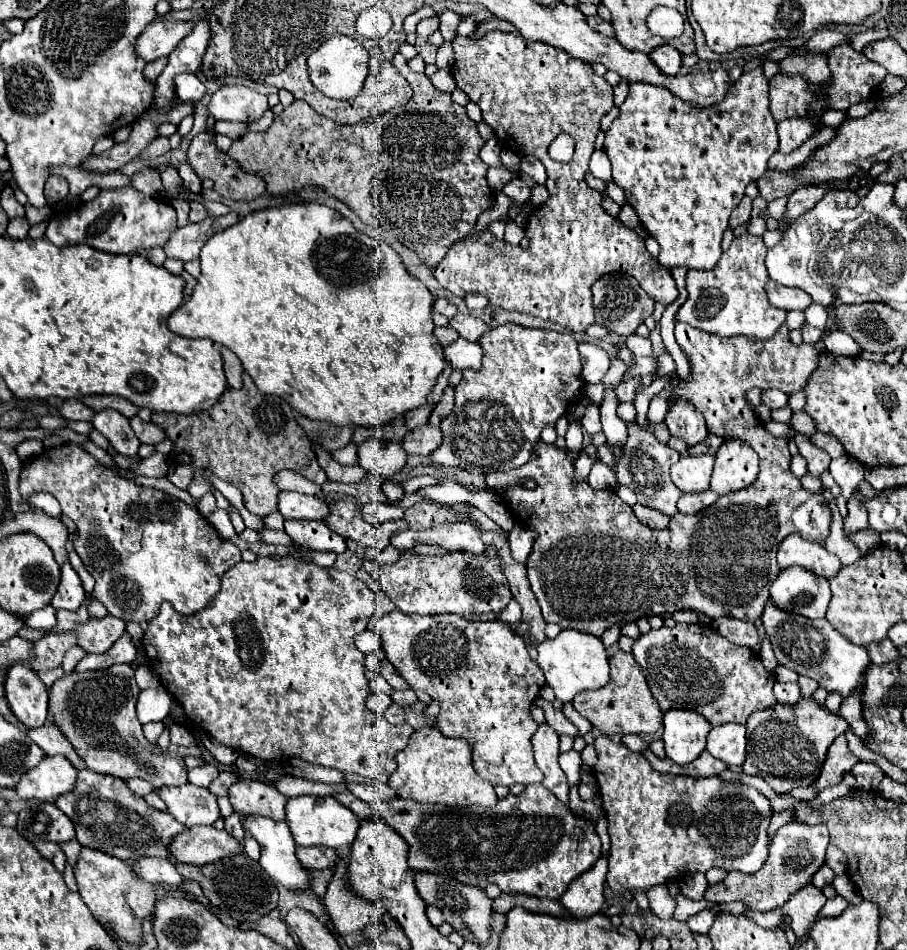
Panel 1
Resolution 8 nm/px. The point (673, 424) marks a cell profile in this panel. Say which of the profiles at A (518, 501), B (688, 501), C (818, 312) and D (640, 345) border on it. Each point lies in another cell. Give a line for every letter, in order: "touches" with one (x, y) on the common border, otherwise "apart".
A: touches (695, 409)
B: apart
C: apart
D: apart

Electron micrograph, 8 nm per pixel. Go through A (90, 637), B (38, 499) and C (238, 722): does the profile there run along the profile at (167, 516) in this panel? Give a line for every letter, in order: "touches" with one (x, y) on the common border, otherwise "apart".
A: touches (117, 617)
B: touches (51, 495)
C: touches (199, 610)

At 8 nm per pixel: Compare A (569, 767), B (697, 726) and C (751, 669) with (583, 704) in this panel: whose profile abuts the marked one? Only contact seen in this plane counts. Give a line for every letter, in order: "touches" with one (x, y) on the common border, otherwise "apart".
A: apart
B: touches (661, 721)
C: touches (646, 683)

